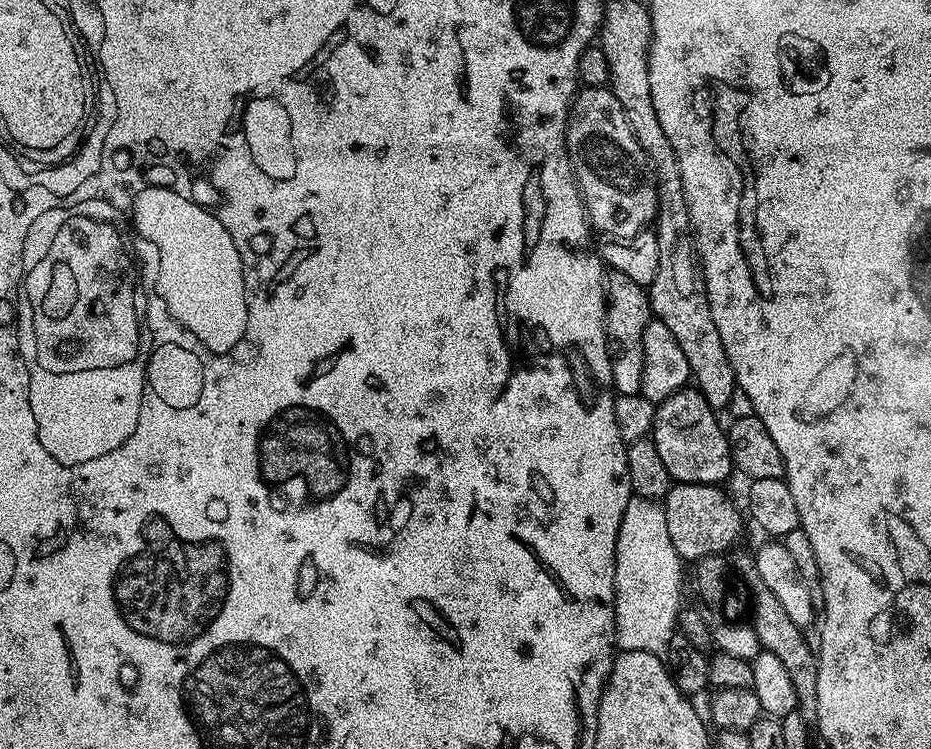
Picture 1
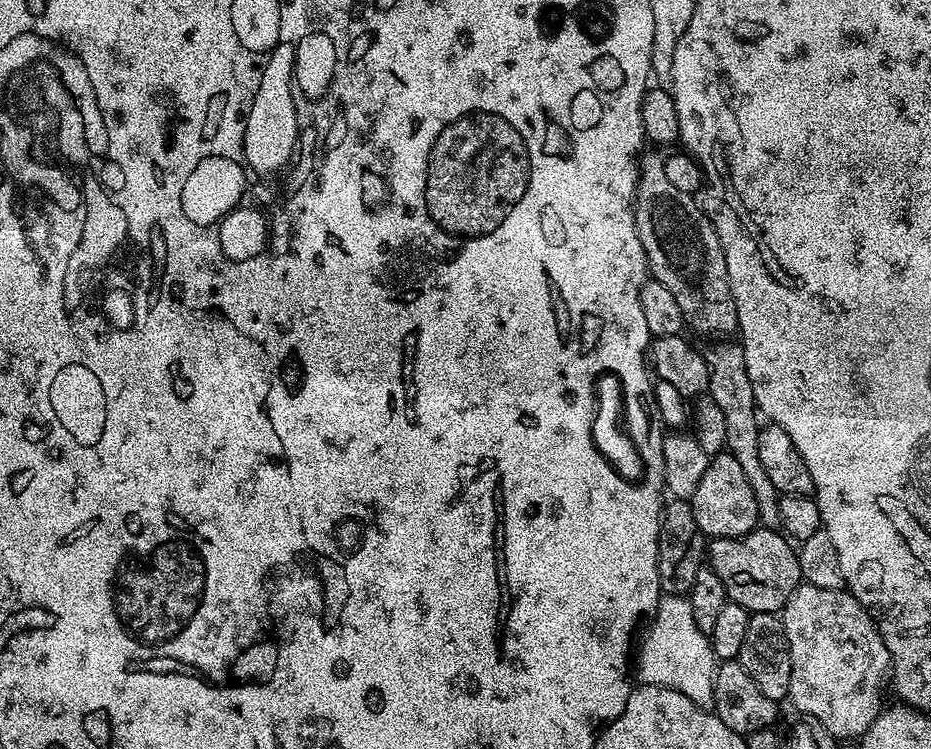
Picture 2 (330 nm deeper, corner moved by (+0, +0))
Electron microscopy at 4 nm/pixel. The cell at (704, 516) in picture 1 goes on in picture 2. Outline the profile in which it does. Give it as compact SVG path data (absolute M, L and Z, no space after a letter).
M757 526L738 538L709 539L706 544L706 564L714 570L714 574L718 574L718 578L722 578L729 601L744 607L749 614L779 613L790 594L794 594L802 582L793 545L787 535L775 528Z

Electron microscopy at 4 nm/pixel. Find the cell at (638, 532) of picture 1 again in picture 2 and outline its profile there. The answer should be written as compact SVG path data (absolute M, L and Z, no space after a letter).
M661 595L660 604L647 628L648 633L641 644L639 641L638 655L634 660L634 672L639 683L678 690L678 694L686 694L686 698L690 698L690 702L699 708L711 709L714 698L712 683L716 677L718 659L709 633L698 630L698 622L694 622L694 610L690 610L688 597Z

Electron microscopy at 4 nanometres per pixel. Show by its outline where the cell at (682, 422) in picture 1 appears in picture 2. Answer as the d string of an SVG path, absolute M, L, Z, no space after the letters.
M727 450L717 452L715 456L709 459L706 474L702 474L702 480L698 482L698 490L694 490L694 494L690 497L690 503L694 510L694 522L697 529L705 537L713 540L745 536L757 527L758 502L754 502L754 490L750 490L750 482L746 482L746 473L742 471L742 465L738 463L738 458L734 458L732 453Z

